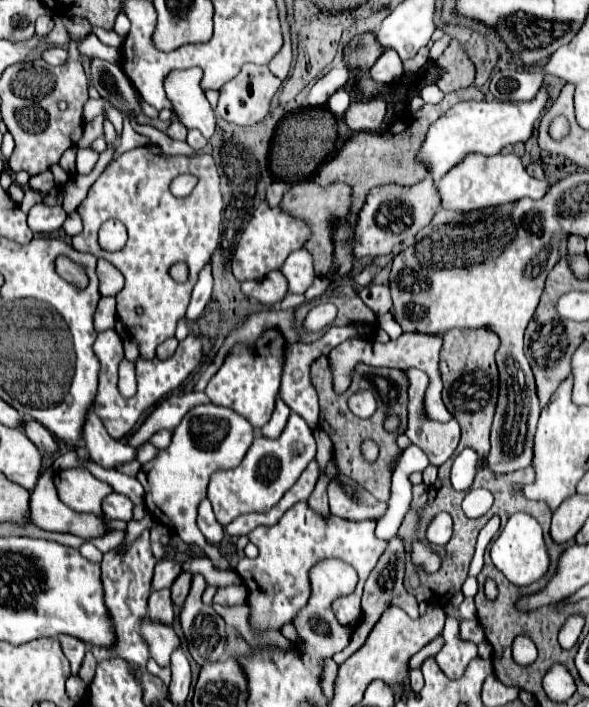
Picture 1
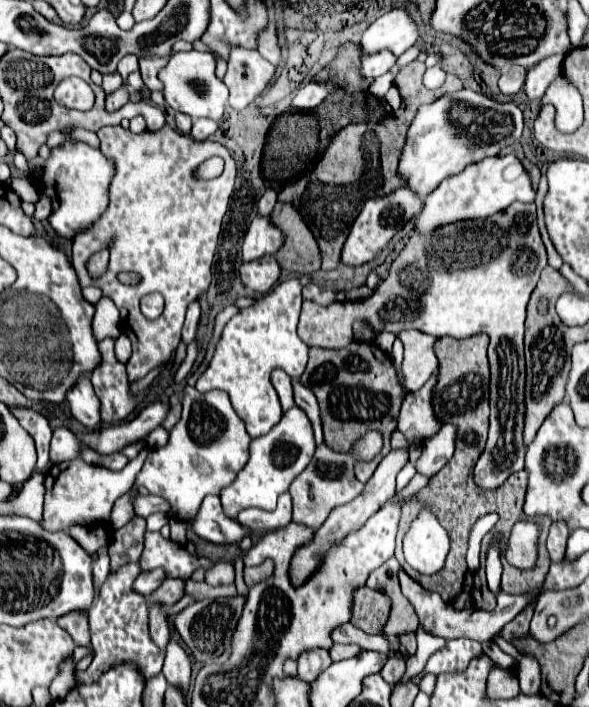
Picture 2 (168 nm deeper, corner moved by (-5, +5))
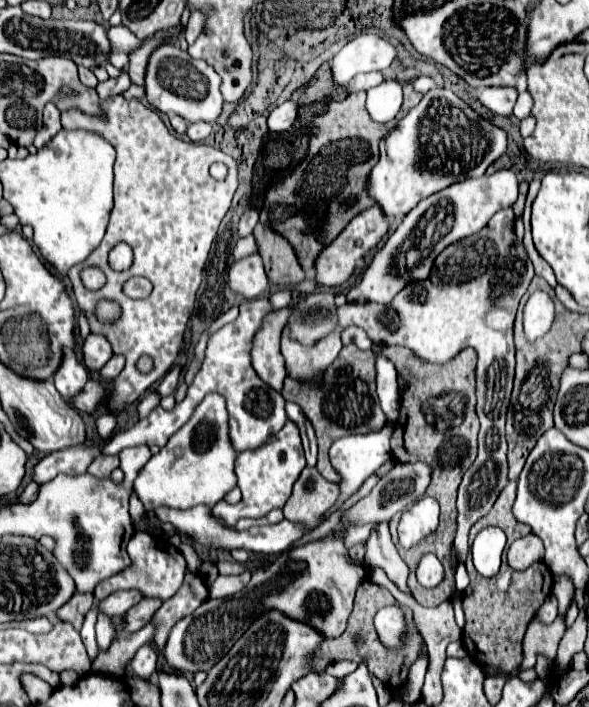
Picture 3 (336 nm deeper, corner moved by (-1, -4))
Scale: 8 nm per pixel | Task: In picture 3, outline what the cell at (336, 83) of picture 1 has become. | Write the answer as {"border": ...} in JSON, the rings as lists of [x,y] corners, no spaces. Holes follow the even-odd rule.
{"border":[[[285,101],[281,105],[277,105],[269,117],[267,117],[267,129],[271,133],[281,133],[281,131],[287,131],[293,121],[297,119],[297,105],[293,101]]]}

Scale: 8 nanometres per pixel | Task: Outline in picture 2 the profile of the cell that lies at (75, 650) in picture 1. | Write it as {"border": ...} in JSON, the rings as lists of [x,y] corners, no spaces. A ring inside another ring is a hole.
{"border":[[[71,612],[67,616],[61,616],[57,624],[71,634],[73,642],[77,646],[89,646],[89,626],[87,626],[87,614],[83,612]]]}

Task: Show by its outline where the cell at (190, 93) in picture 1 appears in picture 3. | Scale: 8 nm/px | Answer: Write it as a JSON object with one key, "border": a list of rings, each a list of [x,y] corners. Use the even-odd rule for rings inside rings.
{"border":[[[171,43],[159,45],[155,53],[151,53],[145,73],[145,99],[147,103],[167,115],[181,115],[189,123],[197,121],[209,121],[213,123],[221,115],[221,77],[215,73],[211,65],[205,61],[193,59],[187,51],[181,47],[175,47]],[[175,59],[179,59],[179,65],[175,67]]]}

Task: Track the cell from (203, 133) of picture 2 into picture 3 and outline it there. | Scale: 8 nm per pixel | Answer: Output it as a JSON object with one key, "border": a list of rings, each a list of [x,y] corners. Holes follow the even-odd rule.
{"border":[[[191,123],[189,129],[187,129],[187,137],[193,143],[203,141],[205,137],[209,137],[209,133],[211,133],[211,123]]]}

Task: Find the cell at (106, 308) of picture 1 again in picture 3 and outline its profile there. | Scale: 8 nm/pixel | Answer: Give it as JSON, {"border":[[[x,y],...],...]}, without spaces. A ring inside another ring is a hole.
{"border":[[[91,333],[85,339],[81,351],[83,351],[83,363],[91,373],[97,373],[113,357],[111,343],[103,335],[95,335],[95,333]]]}

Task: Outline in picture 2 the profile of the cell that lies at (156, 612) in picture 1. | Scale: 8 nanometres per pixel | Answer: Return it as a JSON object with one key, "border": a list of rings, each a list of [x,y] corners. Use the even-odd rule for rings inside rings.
{"border":[[[153,604],[149,608],[149,628],[151,628],[151,638],[155,640],[155,644],[165,650],[165,644],[171,636],[169,632],[169,618],[165,614],[163,608],[159,608],[159,604]]]}

